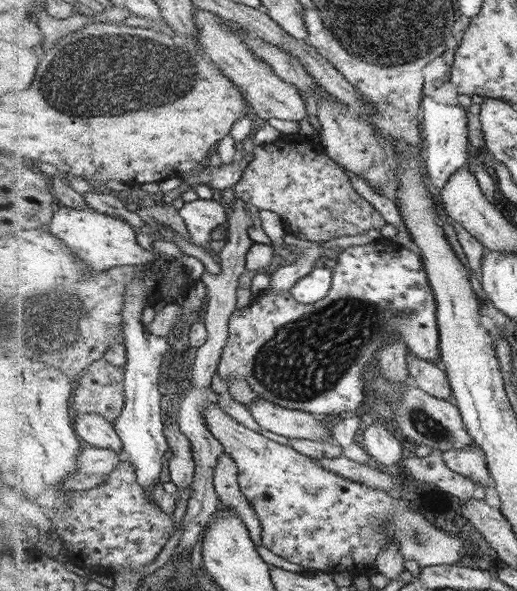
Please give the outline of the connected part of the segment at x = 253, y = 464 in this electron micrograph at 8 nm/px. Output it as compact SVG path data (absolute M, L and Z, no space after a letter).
M220 402L208 406L204 415L210 431L224 444L225 453L232 456L239 467L239 481L243 493L252 502L262 520L263 545L284 560L328 574L341 571L361 575L370 565L376 564L378 556L390 543L398 543L404 560L416 560L422 569L452 565L459 560L462 562L461 559L468 550L466 540L436 528L433 522L427 520L397 493L348 480L340 473L322 468L318 462L296 452L289 445L280 445L274 440L268 440L262 433L247 428L226 410L222 410Z

